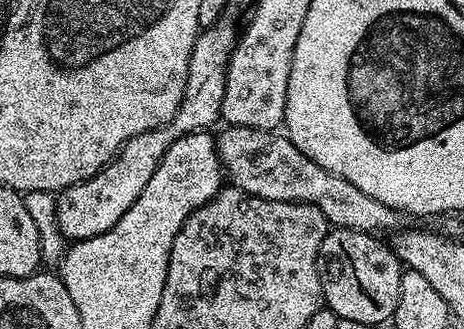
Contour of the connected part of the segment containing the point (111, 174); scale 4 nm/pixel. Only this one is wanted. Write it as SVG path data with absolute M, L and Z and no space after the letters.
M223 17L210 27L199 30L188 63L188 81L184 85L184 97L172 121L165 123L163 127L132 137L119 149L114 160L104 165L104 169L100 169L92 177L88 177L88 181L80 181L57 192L55 217L65 240L91 239L112 229L112 225L116 225L116 221L120 221L120 217L124 217L124 213L132 209L136 197L144 193L144 185L148 185L152 173L156 173L156 165L160 165L164 153L168 153L175 141L193 131L213 128L213 123L219 122L228 61L230 54L234 52L239 34L239 24L234 24L229 17Z

